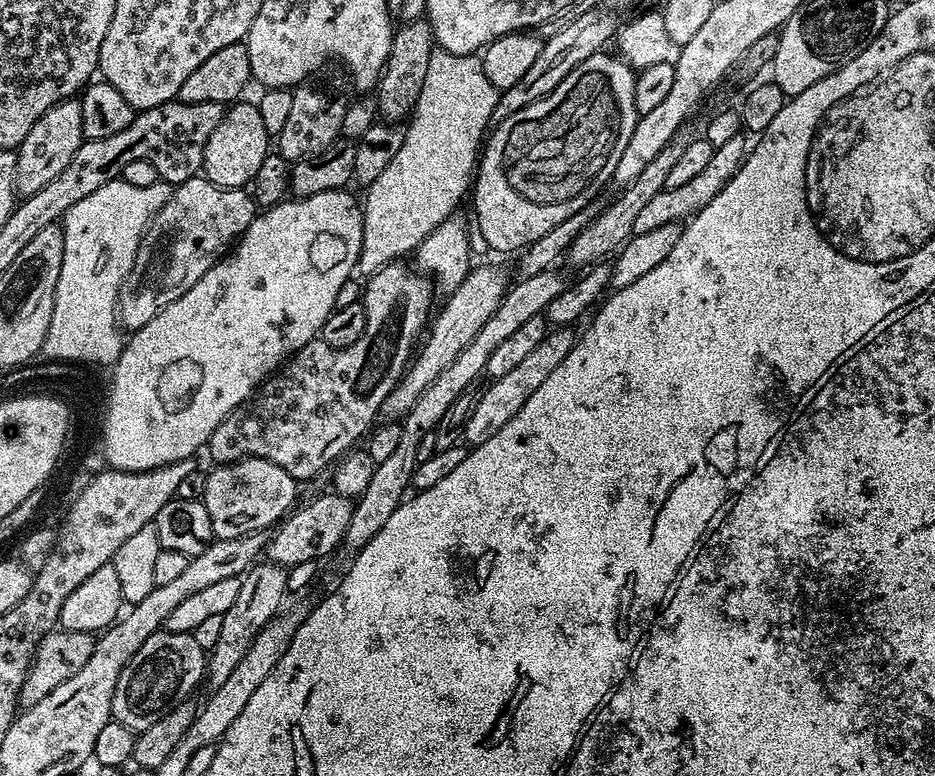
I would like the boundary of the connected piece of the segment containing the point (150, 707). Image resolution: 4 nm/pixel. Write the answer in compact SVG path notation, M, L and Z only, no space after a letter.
M161 630L146 642L126 662L118 682L114 686L111 719L126 727L133 734L146 730L146 726L154 726L158 718L170 714L179 704L185 703L206 676L205 649L194 642L187 632L170 632Z

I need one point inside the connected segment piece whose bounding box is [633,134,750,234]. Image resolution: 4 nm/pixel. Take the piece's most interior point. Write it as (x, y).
(674, 205)

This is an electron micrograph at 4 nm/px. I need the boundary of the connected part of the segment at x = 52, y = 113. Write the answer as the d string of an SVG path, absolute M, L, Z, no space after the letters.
M79 99L63 100L50 106L50 110L46 110L46 114L42 114L42 118L34 122L30 134L22 138L20 147L15 149L14 188L20 191L19 195L33 196L35 192L42 190L42 186L46 186L46 182L58 178L58 174L62 174L62 169L69 164L70 158L74 158L74 150L78 150L84 139Z

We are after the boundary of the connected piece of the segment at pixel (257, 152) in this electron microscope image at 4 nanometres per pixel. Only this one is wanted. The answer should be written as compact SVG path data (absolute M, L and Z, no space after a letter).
M233 103L225 111L222 122L218 122L218 126L214 126L214 134L210 134L210 142L206 142L202 172L219 188L251 185L254 174L258 174L258 169L262 167L262 158L266 158L270 151L270 137L266 125L262 123L262 114L258 114L255 103L244 103Z

